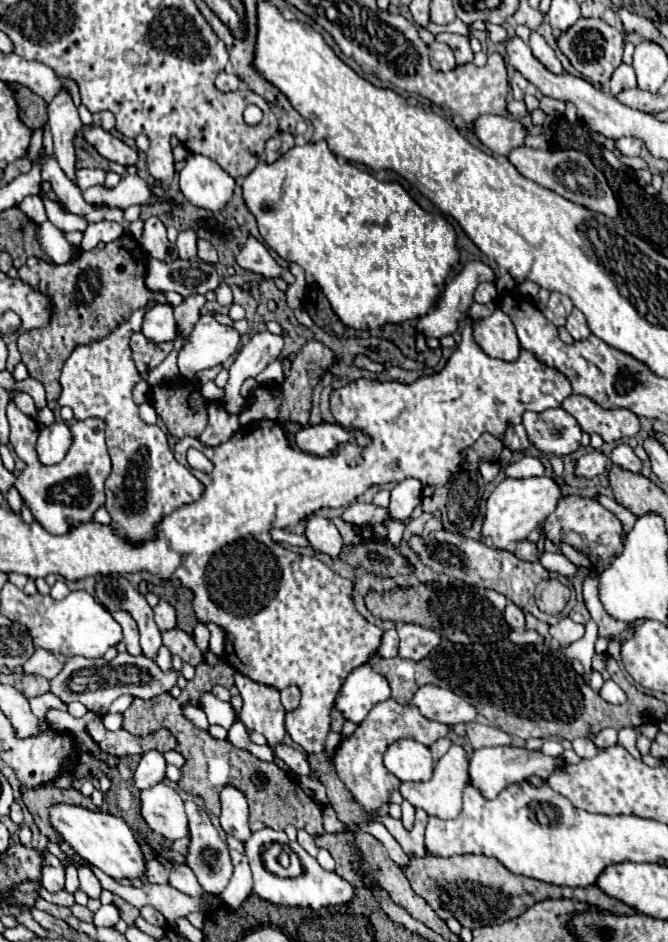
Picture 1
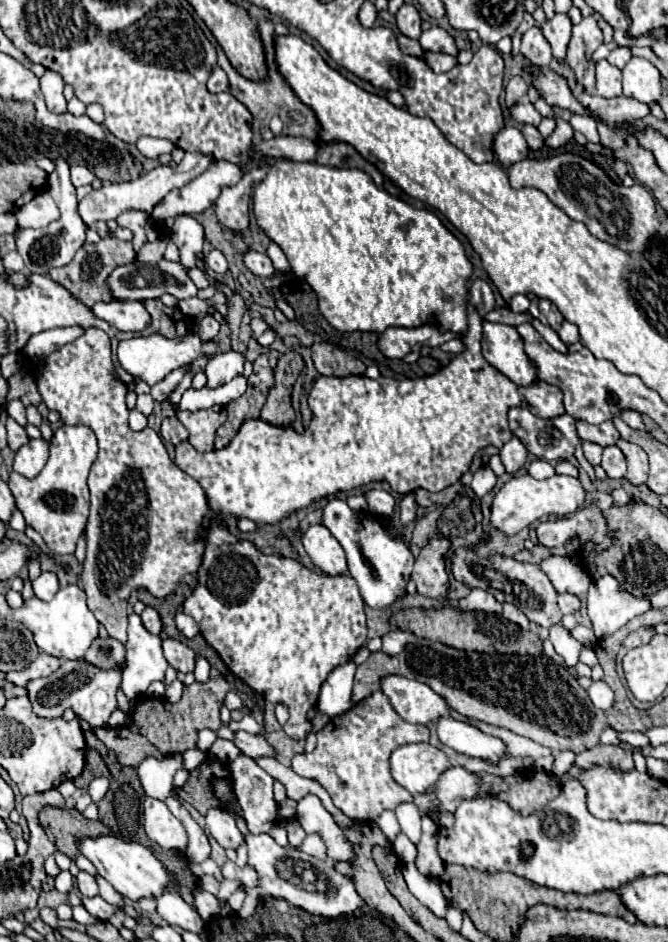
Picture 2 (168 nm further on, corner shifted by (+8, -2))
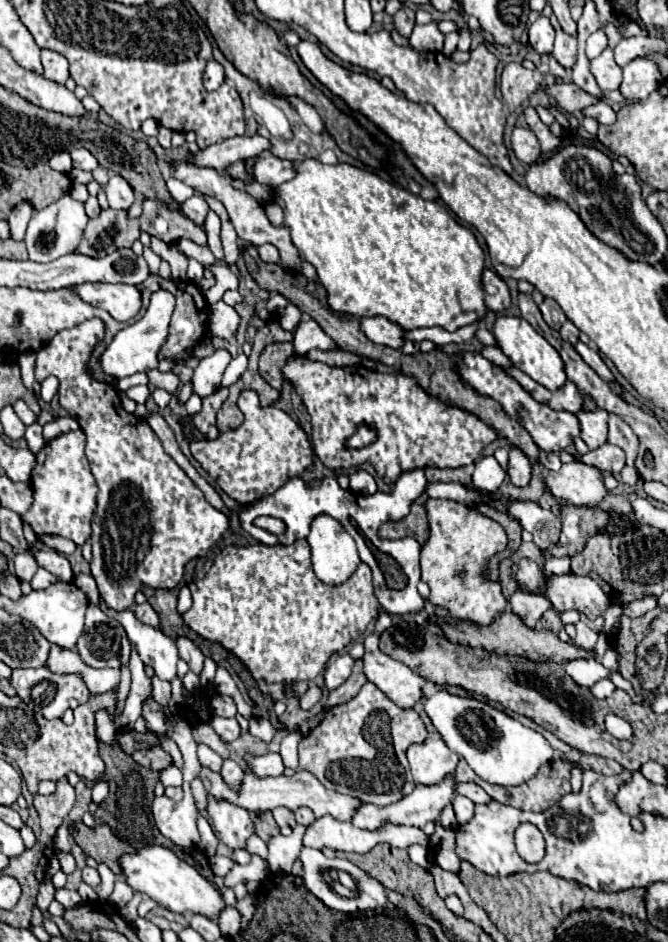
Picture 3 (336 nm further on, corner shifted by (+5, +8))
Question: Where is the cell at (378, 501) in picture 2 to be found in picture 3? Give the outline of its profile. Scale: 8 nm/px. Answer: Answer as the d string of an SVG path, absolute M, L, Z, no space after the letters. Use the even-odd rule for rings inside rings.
M356 470L348 478L350 478L350 490L356 494L374 494L378 490L374 478L366 470Z

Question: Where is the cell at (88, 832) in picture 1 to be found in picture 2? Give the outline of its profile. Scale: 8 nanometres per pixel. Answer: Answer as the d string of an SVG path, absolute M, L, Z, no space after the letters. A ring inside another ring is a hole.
M113 832L89 838L83 836L77 840L77 850L83 854L95 868L97 872L125 898L129 900L139 900L143 896L159 896L167 886L173 886L173 874L169 874L163 864L151 854L149 848L137 844L137 842L127 842L117 838Z

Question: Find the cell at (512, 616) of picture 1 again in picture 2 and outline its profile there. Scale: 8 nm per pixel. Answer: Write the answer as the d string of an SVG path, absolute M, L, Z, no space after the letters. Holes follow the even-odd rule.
M503 604L503 616L505 616L507 620L511 620L513 624L519 624L521 628L527 628L527 626L529 626L527 616L525 616L517 606L513 606L513 604Z

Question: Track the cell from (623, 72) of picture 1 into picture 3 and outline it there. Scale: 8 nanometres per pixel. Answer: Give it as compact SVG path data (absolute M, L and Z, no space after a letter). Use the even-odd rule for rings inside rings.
M606 48L598 58L590 60L590 70L602 92L618 90L622 82L622 68L614 62L614 54L610 48Z

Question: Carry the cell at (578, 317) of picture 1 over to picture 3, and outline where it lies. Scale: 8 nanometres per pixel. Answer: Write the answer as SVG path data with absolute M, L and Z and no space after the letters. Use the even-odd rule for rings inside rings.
M566 320L566 322L562 324L562 328L560 328L562 340L566 340L566 342L570 342L570 344L576 344L576 342L578 342L578 334L580 334L580 330L578 330L570 320Z

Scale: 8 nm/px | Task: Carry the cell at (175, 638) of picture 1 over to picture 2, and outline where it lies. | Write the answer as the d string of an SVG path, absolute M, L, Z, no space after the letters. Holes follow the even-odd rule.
M165 638L163 640L163 654L165 654L165 660L179 672L191 672L195 666L195 652L179 640Z

